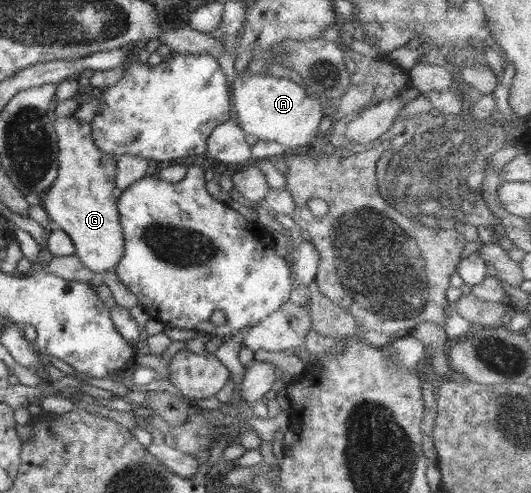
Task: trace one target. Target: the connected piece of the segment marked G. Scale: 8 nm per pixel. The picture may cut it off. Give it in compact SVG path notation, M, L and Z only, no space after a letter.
M54 117L58 137L58 174L41 199L48 218L57 223L75 246L81 263L98 278L103 272L113 272L124 252L123 230L116 206L116 158L104 154L95 145L92 125L75 117Z

